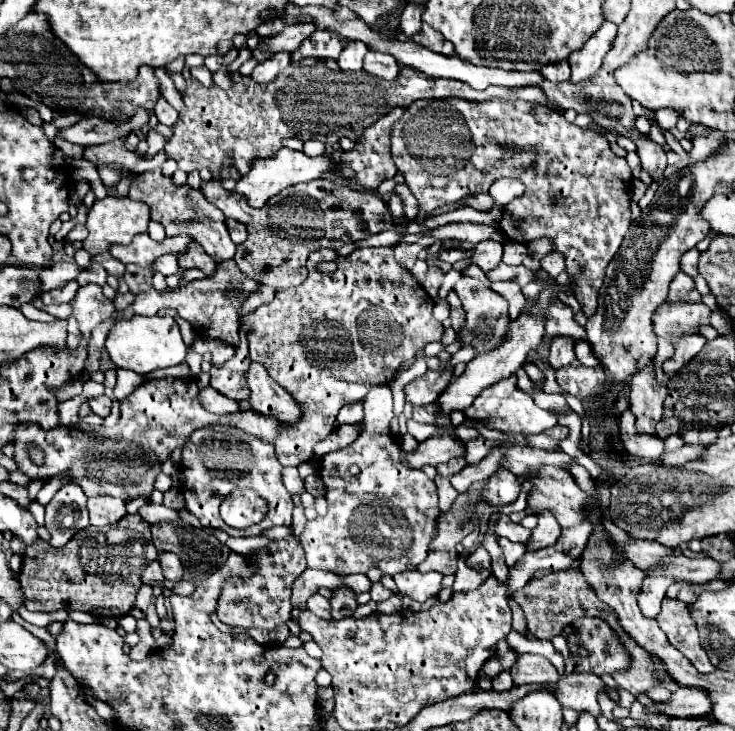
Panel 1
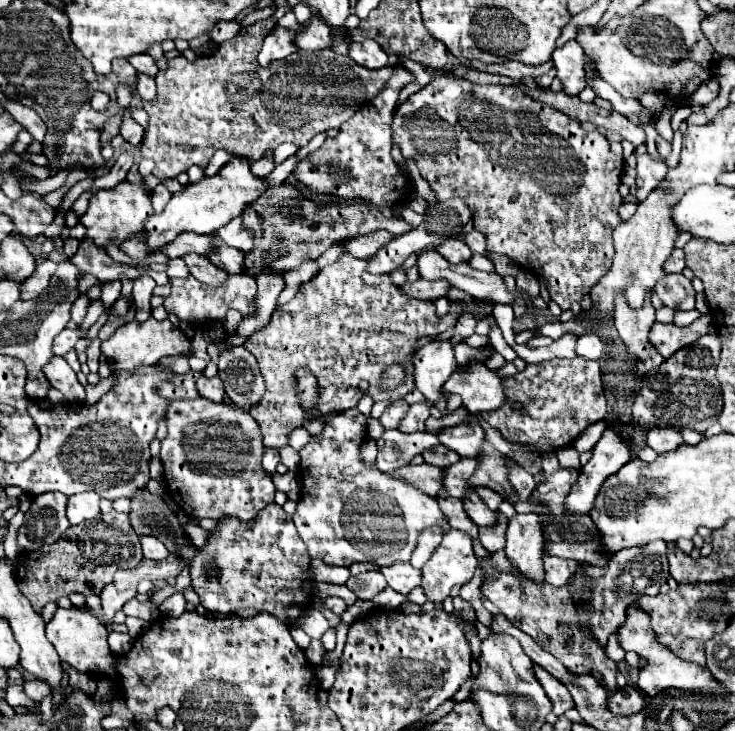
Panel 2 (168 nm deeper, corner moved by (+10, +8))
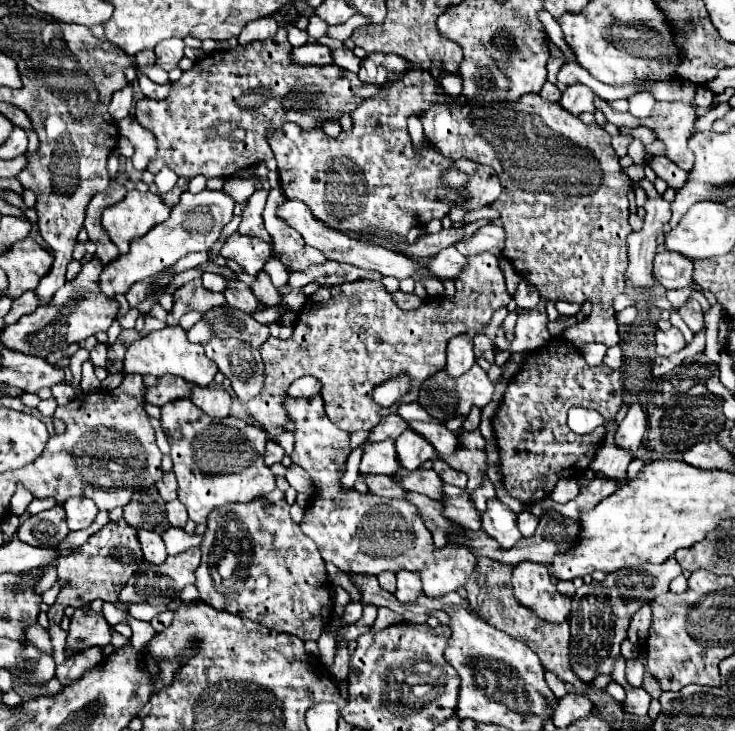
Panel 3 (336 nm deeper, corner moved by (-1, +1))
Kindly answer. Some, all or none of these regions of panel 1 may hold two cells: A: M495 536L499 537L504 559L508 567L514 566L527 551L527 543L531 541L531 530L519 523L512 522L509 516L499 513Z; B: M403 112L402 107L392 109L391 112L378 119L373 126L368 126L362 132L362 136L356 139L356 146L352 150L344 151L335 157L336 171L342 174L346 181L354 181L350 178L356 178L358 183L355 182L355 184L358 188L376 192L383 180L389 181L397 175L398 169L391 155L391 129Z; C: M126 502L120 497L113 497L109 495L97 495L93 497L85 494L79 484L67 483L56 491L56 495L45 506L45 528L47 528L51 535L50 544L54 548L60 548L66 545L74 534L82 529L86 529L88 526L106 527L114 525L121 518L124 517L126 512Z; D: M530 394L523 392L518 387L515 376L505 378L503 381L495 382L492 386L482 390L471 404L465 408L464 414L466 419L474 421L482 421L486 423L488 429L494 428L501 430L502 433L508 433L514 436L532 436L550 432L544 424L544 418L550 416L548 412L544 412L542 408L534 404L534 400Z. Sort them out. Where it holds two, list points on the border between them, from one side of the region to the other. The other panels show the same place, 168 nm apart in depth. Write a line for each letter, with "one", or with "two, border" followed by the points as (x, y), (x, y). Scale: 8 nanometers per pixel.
A: two, border (499, 537), (505, 536), (510, 540), (526, 545)
B: one
C: two, border (88, 496), (86, 512), (91, 524)
D: one

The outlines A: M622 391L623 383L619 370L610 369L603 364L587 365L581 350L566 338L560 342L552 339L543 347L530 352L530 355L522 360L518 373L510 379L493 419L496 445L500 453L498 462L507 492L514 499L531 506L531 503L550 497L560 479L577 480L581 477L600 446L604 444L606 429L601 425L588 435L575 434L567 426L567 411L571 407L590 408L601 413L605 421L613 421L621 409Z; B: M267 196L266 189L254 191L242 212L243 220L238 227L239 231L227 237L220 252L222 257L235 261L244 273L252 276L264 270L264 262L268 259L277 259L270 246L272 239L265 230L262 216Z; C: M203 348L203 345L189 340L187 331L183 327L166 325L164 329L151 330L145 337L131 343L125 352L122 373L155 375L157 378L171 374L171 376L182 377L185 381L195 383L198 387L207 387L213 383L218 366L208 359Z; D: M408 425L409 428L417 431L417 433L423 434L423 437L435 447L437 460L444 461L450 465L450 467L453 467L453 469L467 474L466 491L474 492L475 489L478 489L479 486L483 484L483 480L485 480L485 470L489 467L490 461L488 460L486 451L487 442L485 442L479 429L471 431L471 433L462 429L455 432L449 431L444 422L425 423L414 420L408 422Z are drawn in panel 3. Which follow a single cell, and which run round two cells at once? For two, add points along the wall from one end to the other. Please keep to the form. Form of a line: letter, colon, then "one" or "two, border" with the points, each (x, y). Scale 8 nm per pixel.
A: one
B: two, border (238, 232), (254, 236), (269, 244)
C: one
D: two, border (458, 432), (460, 443), (457, 450), (449, 455), (436, 454)

